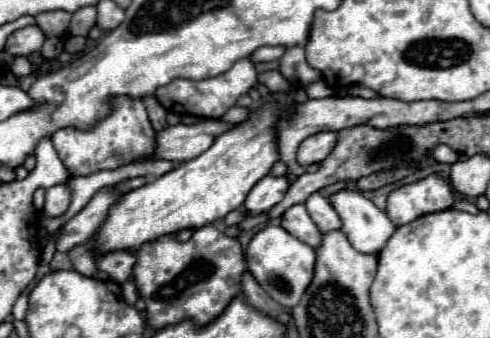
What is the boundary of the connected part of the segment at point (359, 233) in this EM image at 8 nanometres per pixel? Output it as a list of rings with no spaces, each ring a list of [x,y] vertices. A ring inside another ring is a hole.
[[[339,190],[329,196],[329,202],[341,218],[341,232],[361,254],[379,254],[395,232],[389,216],[357,190]]]

